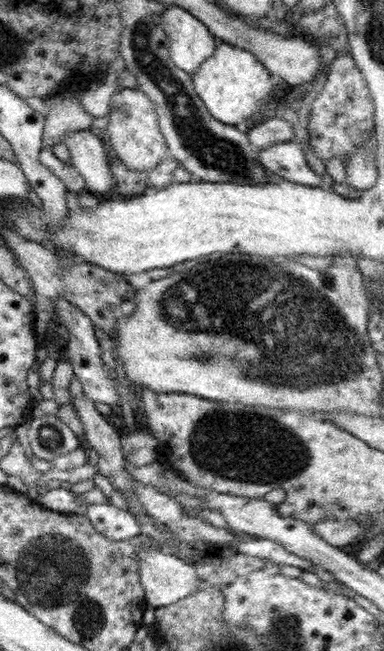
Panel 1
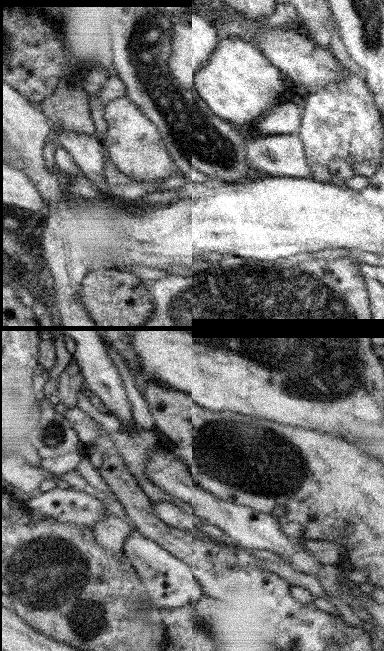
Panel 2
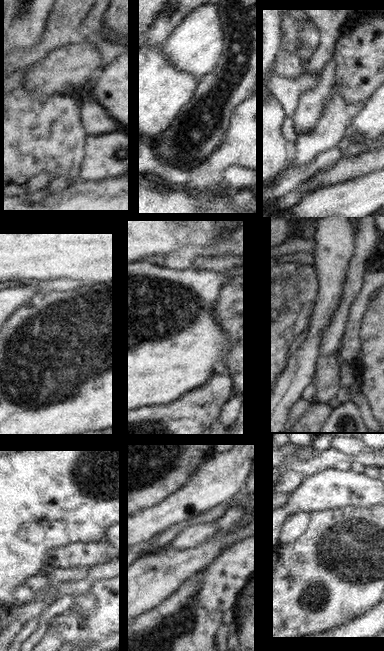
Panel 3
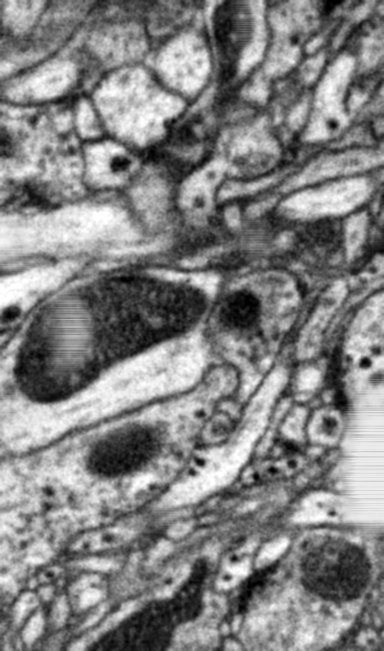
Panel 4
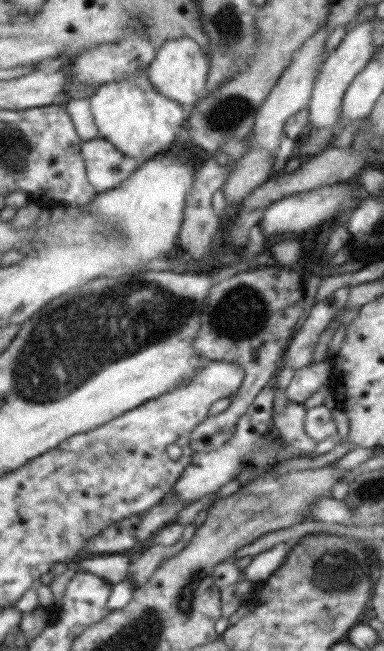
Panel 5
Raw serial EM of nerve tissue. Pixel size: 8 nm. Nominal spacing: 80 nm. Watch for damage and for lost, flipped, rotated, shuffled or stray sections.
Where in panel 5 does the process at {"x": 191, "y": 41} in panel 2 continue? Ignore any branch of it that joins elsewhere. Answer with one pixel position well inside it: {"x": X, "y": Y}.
{"x": 181, "y": 71}

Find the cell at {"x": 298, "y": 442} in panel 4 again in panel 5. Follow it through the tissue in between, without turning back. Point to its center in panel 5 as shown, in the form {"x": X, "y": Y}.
{"x": 291, "y": 423}

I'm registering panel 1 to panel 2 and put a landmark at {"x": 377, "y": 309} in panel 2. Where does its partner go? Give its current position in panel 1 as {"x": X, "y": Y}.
{"x": 375, "y": 324}

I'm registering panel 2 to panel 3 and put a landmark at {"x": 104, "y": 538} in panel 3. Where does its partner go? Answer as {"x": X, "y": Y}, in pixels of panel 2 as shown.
{"x": 272, "y": 533}

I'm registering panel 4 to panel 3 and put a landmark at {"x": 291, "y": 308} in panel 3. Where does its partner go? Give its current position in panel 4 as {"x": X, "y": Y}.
{"x": 275, "y": 310}

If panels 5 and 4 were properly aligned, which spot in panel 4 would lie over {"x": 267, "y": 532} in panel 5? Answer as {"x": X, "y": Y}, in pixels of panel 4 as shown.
{"x": 271, "y": 530}

